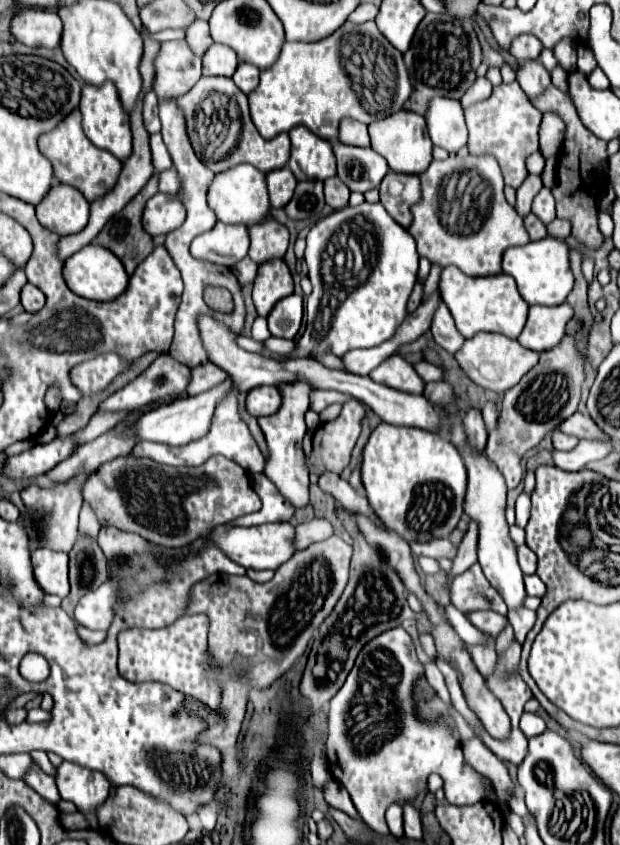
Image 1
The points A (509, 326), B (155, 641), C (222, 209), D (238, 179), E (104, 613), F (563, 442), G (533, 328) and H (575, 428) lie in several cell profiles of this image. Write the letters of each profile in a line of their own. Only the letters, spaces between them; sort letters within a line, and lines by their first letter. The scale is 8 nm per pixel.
A
B
C D
E
F
G
H

